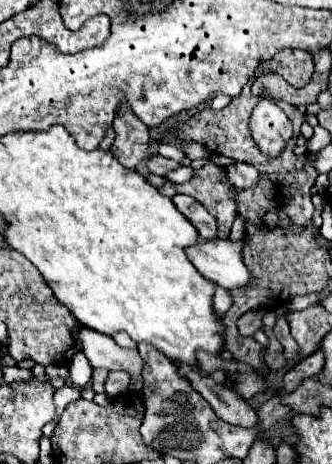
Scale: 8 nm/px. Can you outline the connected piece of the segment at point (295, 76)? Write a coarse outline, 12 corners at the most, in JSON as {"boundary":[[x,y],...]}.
{"boundary":[[283,49],[267,63],[289,85],[309,83],[315,65],[301,49]]}

